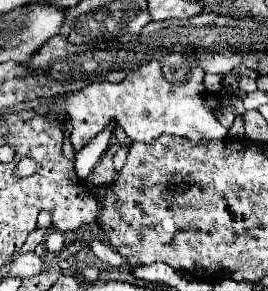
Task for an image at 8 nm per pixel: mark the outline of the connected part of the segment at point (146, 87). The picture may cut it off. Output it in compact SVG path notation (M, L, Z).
M152 60L136 70L132 70L122 82L112 84L112 82L94 82L88 84L84 90L80 92L68 92L66 94L66 104L68 104L68 114L72 118L72 134L70 134L70 142L74 146L74 150L84 148L100 130L104 130L104 126L116 118L118 126L124 128L124 132L128 134L128 138L132 142L152 142L156 140L160 134L176 134L176 136L184 136L190 138L194 142L202 140L202 138L214 138L214 140L222 140L228 130L218 122L218 118L214 116L214 110L210 110L204 104L204 88L202 88L202 78L204 72L200 68L196 68L190 78L188 84L168 84L162 76L160 70L160 62Z

